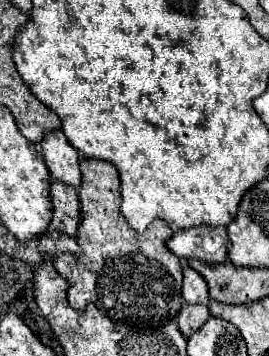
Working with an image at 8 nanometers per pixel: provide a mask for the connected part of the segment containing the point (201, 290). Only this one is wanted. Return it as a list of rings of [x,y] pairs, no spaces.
[[[192,267],[184,269],[184,283],[182,283],[182,297],[186,303],[202,303],[208,305],[210,297],[208,297],[208,285],[202,279],[202,275],[198,271],[194,271]]]

